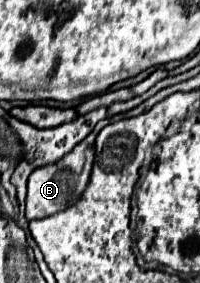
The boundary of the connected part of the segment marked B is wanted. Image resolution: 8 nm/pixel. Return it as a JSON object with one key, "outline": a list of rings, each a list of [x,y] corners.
{"outline":[[[67,154],[65,160],[57,160],[53,164],[47,164],[43,168],[33,170],[33,174],[29,176],[27,198],[25,198],[25,216],[27,216],[27,220],[37,220],[37,218],[51,216],[55,212],[65,210],[67,206],[73,206],[79,200],[79,196],[83,194],[83,190],[89,184],[93,154],[83,154],[83,156],[75,154],[71,158],[73,160],[69,160],[69,154]]]}

